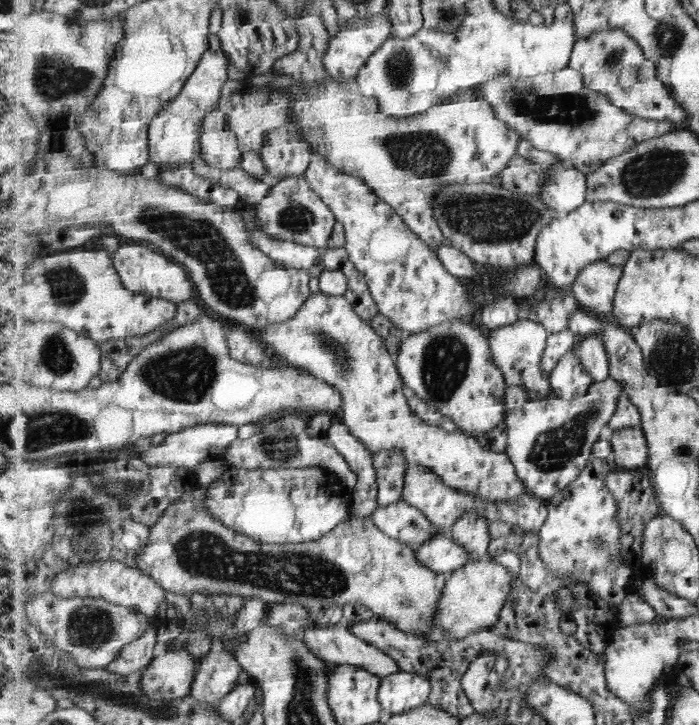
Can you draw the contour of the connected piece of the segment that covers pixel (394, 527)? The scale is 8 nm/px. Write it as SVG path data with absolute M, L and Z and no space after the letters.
M403 498L389 506L378 505L371 517L383 532L402 543L423 544L438 534L423 511Z

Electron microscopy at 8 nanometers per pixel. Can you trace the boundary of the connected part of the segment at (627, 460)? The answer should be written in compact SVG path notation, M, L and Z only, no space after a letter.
M642 425L617 429L608 433L608 436L613 445L613 457L617 466L629 470L645 466L649 462L648 437L645 436Z

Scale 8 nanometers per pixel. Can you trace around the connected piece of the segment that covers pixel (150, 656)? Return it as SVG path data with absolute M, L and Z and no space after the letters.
M158 622L149 624L148 632L141 639L137 639L128 646L108 668L111 673L130 675L131 673L145 672L157 657L155 651L158 639Z

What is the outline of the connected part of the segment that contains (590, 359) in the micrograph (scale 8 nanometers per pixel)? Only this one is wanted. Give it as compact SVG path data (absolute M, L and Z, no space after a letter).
M599 335L579 338L575 353L581 357L581 363L590 371L593 382L601 382L610 375L609 353L605 350L605 341Z

